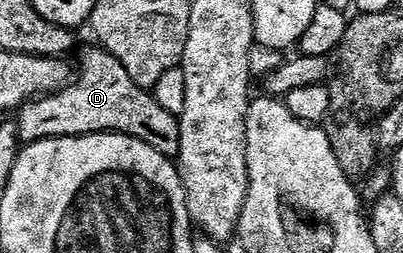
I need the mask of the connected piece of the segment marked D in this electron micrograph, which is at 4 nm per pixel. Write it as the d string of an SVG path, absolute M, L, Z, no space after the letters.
M95 49L81 56L78 73L64 89L49 94L47 98L33 98L20 107L18 129L21 143L31 144L47 138L80 138L83 134L125 134L134 140L142 140L142 144L150 144L150 148L154 148L154 152L162 152L162 156L176 159L180 151L179 117L162 108L152 92L134 84L134 80L130 80L130 72L122 68L122 64L109 50Z

